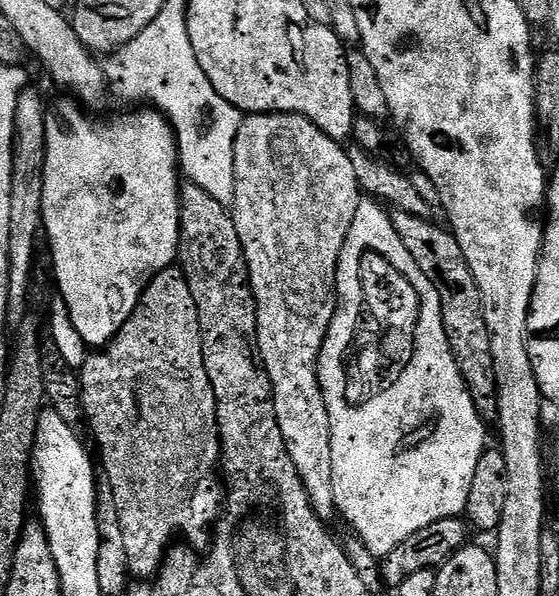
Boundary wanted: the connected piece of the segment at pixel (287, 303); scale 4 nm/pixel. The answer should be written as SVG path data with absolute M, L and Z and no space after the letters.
M253 113L244 116L239 122L239 130L237 131L237 139L235 140L235 204L230 210L231 217L235 220L237 227L237 239L243 248L245 255L245 263L247 264L247 274L251 280L251 294L255 297L255 314L257 315L257 343L259 344L259 359L263 362L263 369L269 375L271 380L271 398L275 404L277 411L277 427L281 427L281 435L285 439L285 447L289 451L289 459L293 459L293 467L297 467L297 475L301 479L301 483L307 492L307 498L311 500L311 506L315 512L316 518L323 523L331 523L331 520L336 520L337 510L335 507L335 500L333 499L333 447L331 446L331 424L329 423L329 411L325 407L325 399L323 392L319 386L319 352L325 343L325 335L329 331L329 323L333 323L333 315L335 314L335 307L337 298L335 296L335 276L337 275L337 263L341 255L341 247L345 247L345 235L349 235L349 227L353 227L353 215L357 215L357 207L361 200L361 190L357 183L356 172L353 171L353 166L347 158L347 149L342 144L333 139L329 139L329 135L325 135L325 131L321 131L309 119L305 119L296 113Z

